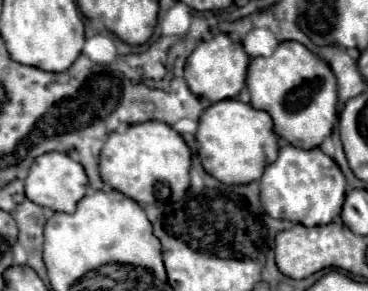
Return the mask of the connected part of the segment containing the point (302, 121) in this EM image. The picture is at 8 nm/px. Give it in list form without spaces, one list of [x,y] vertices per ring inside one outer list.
[[[281,42],[271,56],[253,58],[247,88],[251,106],[269,112],[275,132],[297,148],[317,148],[337,122],[337,80],[327,62],[299,42]]]

